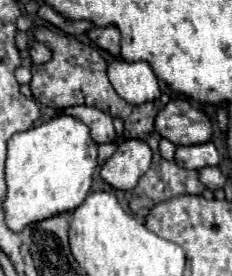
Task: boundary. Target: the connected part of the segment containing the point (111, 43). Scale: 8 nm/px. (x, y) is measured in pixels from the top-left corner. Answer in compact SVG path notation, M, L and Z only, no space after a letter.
M92 27L88 37L110 55L120 55L120 31L116 27Z

